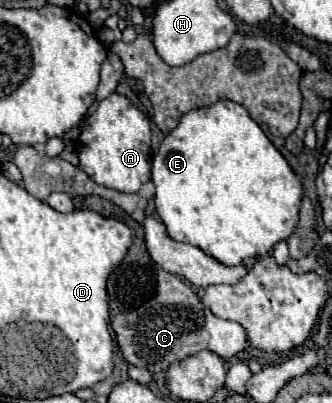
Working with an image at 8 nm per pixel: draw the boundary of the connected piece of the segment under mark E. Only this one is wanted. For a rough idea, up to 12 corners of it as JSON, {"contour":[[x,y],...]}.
{"contour":[[249,112],[181,116],[153,156],[173,240],[225,266],[297,224],[303,186]]}

